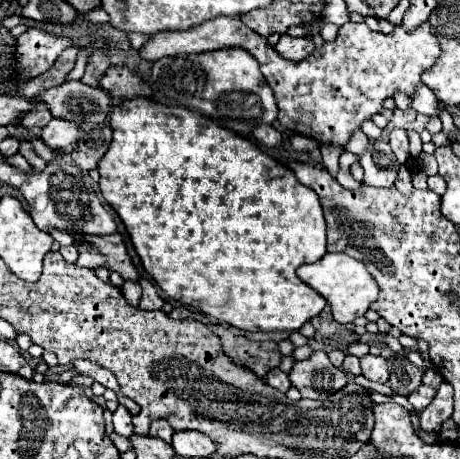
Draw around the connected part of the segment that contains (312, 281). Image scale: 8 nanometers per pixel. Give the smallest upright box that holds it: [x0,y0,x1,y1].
[296,253,378,325]

